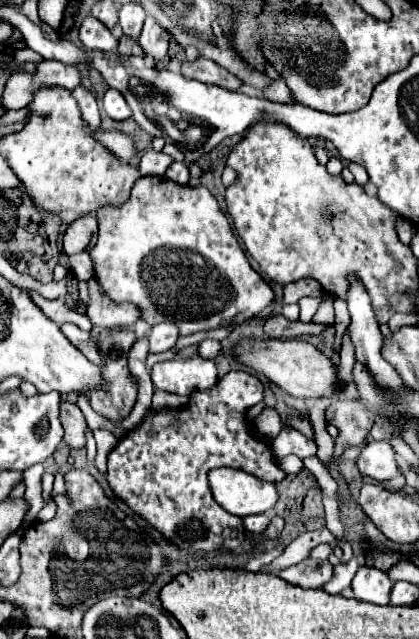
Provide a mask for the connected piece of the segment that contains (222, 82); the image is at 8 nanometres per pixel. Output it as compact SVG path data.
M197 59L197 61L185 61L181 65L181 73L189 79L197 79L203 83L211 83L211 85L219 85L225 87L229 91L237 91L243 81L237 79L235 75L231 75L227 69L219 67L215 61L211 59Z

